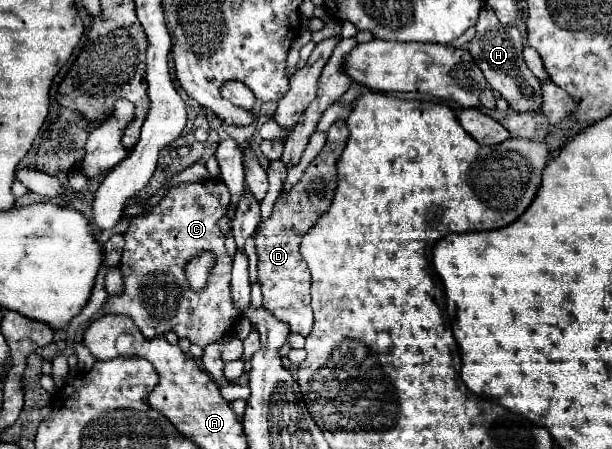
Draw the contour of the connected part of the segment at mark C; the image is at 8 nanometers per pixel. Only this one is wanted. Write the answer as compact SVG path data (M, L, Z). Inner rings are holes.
M220 179L218 181L202 181L202 183L178 183L168 189L164 199L158 205L154 205L150 213L130 219L130 225L124 233L124 251L122 251L122 261L120 261L120 271L122 271L126 287L124 287L122 295L108 297L104 311L130 315L132 321L142 331L142 335L146 335L146 337L156 337L156 335L174 331L174 333L178 333L180 339L188 337L192 343L206 347L206 345L218 341L220 337L228 335L240 317L240 311L234 305L232 293L230 293L232 257L228 255L228 251L224 247L224 235L218 225L218 221L226 213L228 205L230 205L230 191ZM204 251L212 253L216 263L210 269L206 287L202 291L192 291L188 285L188 279L184 275L184 265Z

